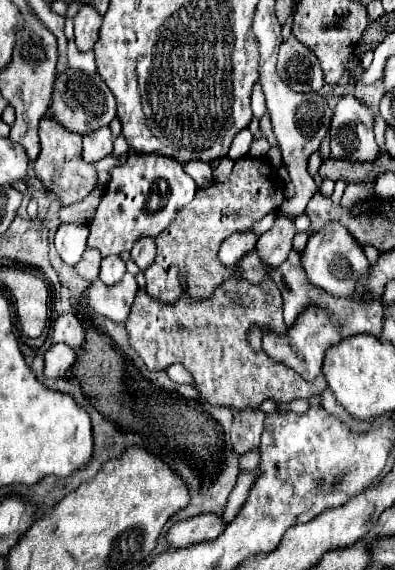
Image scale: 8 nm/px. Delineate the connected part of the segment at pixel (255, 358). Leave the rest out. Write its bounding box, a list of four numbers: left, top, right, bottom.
[125,276,325,410]

